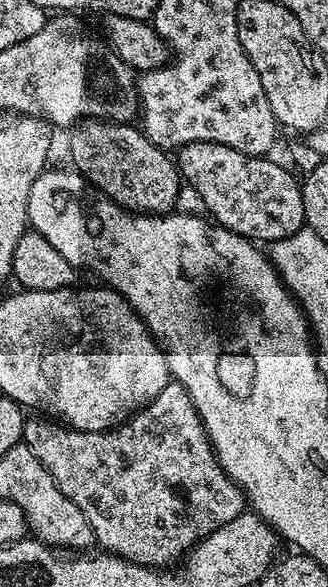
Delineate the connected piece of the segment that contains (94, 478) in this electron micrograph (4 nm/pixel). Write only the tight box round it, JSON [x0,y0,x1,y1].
[24,382,246,570]

